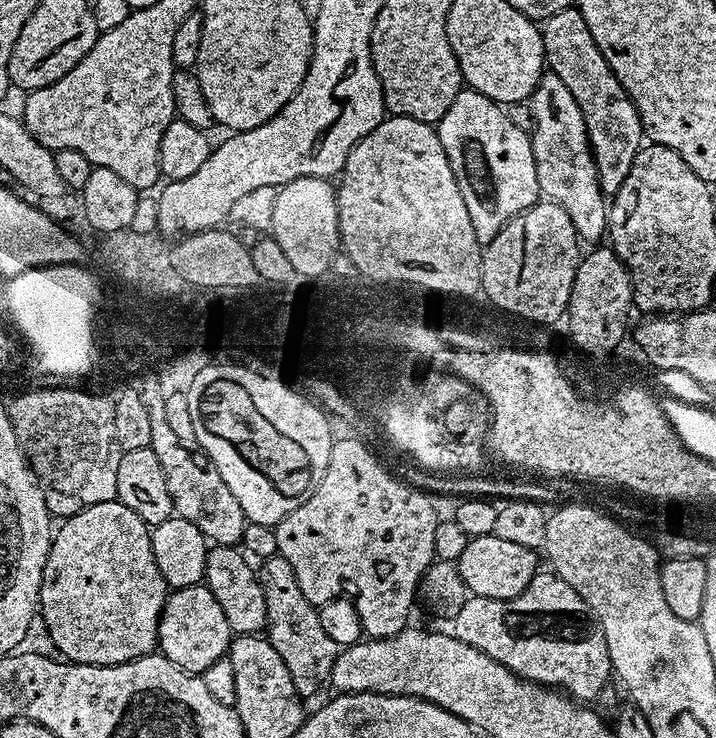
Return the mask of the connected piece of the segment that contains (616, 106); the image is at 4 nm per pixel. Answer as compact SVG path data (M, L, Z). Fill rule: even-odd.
M579 7L567 8L543 21L542 35L547 67L555 76L562 78L562 82L566 82L566 90L574 94L574 102L578 102L582 110L600 189L605 197L611 198L622 182L626 182L626 174L630 174L630 166L645 139L640 116L632 99L610 70L602 50L598 50L590 34L590 26L586 26L586 18L582 18Z

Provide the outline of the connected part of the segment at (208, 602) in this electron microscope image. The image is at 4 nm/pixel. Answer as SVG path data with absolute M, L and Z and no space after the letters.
M203 583L178 588L167 593L160 615L159 651L184 672L203 674L206 666L225 659L232 647L234 633L222 614L218 598Z

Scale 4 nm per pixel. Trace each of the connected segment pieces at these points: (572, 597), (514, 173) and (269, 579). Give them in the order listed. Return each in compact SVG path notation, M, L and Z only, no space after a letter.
M551 570L537 571L536 575L514 598L499 600L485 596L469 595L455 619L451 621L451 631L461 640L502 662L515 676L530 680L533 684L551 686L577 702L592 702L592 699L613 679L614 673L610 662L610 650L606 650L606 638L600 629L592 611L582 602L574 586L566 583L562 577Z
M465 87L454 98L454 102L450 102L450 110L446 110L446 114L435 125L450 170L458 182L462 202L466 202L466 214L470 214L474 234L482 246L490 243L508 225L508 221L513 220L519 212L532 207L542 196L542 189L536 177L531 135L525 129L523 132L504 112L507 111L496 101Z
M274 555L261 559L258 564L258 575L262 586L262 598L266 598L266 638L278 650L278 658L286 662L286 670L290 670L290 682L294 682L294 690L301 698L309 698L323 684L329 683L334 662L340 657L341 645L328 637L322 630L322 618L317 605L311 604L302 594L302 586L298 586L298 574L294 574L294 566L286 562L286 558Z

